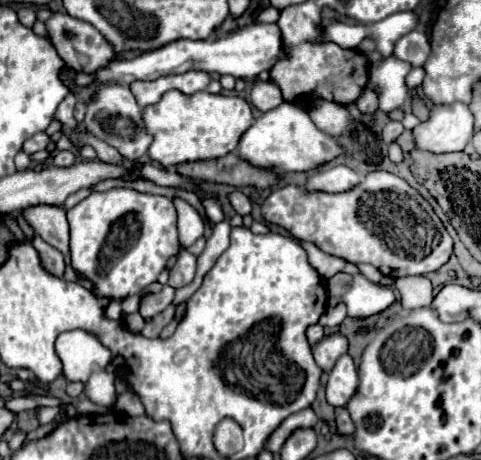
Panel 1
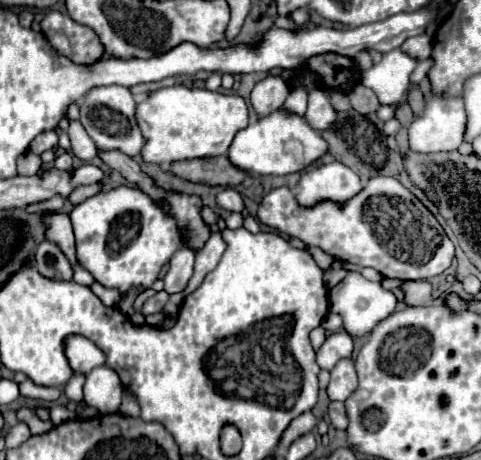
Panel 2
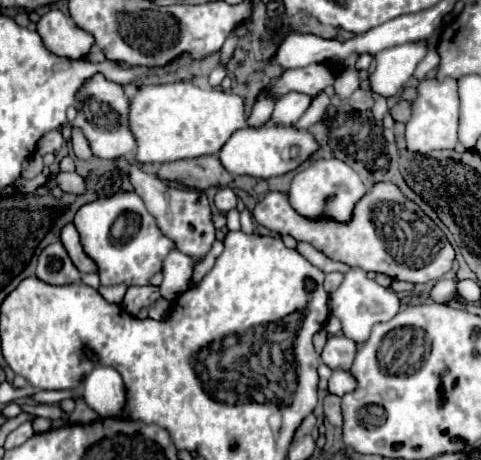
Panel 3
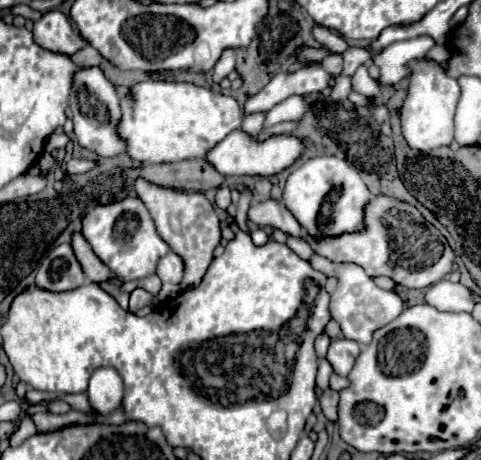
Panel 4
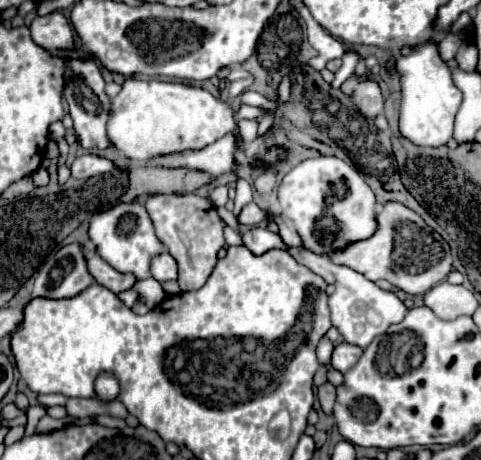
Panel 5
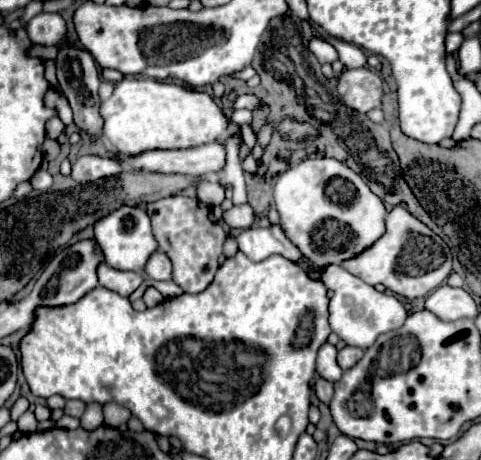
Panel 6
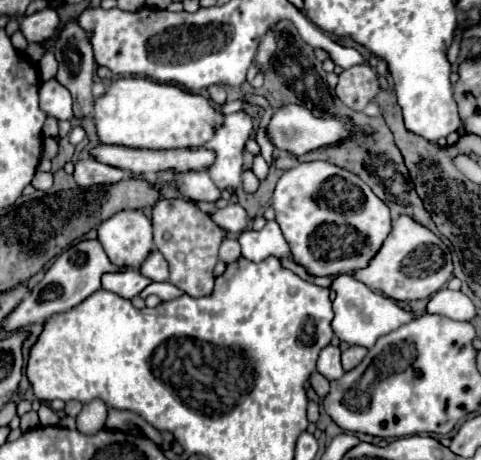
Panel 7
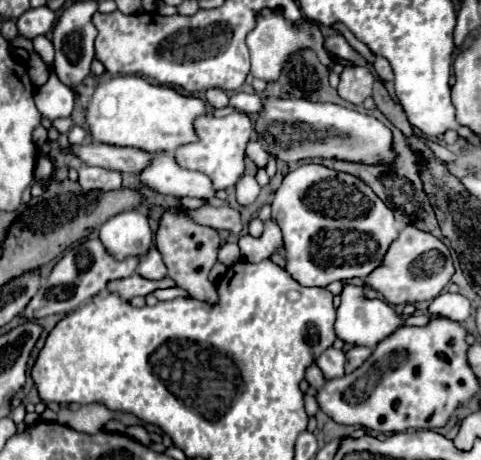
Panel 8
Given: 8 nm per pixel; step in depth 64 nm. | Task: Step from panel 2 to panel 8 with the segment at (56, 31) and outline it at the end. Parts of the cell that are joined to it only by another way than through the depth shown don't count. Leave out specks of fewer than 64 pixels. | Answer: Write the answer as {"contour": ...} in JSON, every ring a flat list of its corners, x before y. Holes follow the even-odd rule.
{"contour":[[42,6,42,8,28,8,28,12,24,12,18,20,16,20,16,28,18,34,22,34,28,40,34,40,40,34,48,34,52,30,56,22,56,14]]}

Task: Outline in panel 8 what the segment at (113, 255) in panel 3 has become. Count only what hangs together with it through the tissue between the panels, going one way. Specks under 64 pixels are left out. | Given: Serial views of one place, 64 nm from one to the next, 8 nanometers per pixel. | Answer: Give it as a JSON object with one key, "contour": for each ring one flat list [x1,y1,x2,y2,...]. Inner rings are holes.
{"contour":[[136,210,120,212,100,228,100,240,118,260,142,256,152,246,150,222]]}

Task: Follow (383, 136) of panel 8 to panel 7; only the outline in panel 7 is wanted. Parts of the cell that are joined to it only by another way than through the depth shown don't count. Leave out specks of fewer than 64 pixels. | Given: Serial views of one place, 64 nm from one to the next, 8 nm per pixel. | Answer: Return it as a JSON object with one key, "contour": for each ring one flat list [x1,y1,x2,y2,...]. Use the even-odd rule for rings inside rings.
{"contour":[[284,104,280,108,274,110,270,124,266,126,266,136,270,140,270,144,278,150,284,150,288,154,292,154,294,158,308,154,312,150,324,148,324,146,340,146,344,140,350,140,356,130,362,136,372,136,372,128,358,128,358,124,350,118,350,116,336,116,324,110,316,110,316,108,308,108,304,104]]}

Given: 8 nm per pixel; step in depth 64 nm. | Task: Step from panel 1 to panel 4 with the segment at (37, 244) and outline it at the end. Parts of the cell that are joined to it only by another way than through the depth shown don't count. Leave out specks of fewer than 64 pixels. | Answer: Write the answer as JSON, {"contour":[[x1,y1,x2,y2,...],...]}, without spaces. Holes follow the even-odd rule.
{"contour":[[60,244,52,248,38,266,36,288,48,292,68,292,80,288,86,282,86,276,72,252,72,244]]}

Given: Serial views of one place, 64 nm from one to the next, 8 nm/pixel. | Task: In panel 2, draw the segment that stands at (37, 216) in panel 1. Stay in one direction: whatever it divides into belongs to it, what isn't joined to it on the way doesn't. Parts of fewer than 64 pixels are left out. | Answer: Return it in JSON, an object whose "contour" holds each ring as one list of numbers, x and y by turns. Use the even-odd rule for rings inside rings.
{"contour":[[54,214,54,216,46,218,46,224,48,224,46,238,60,246,60,250,66,254,66,258,70,260,72,266,78,266,78,260,76,260,76,240,74,240,70,218,66,214]]}

